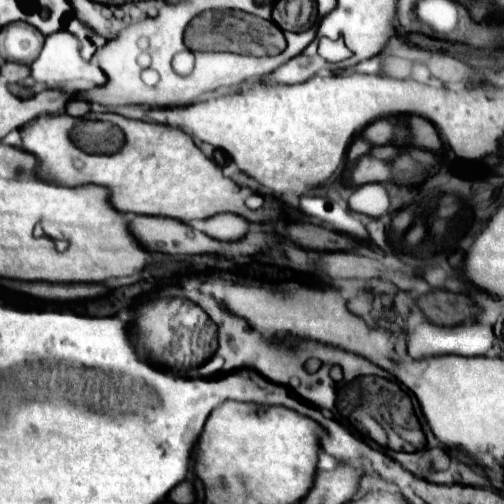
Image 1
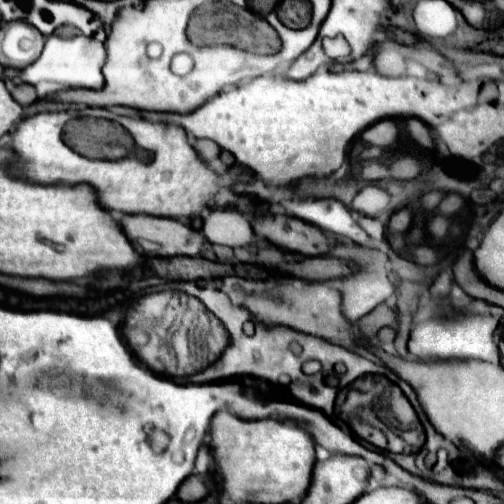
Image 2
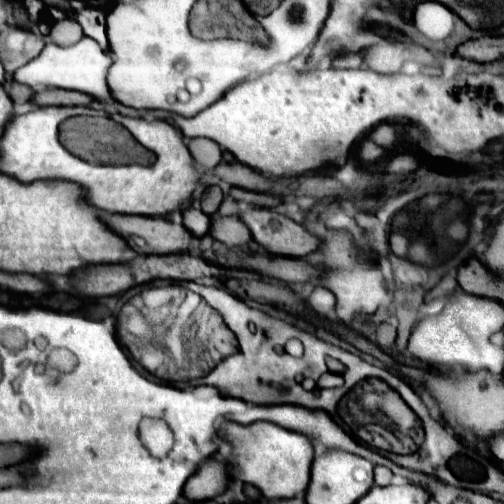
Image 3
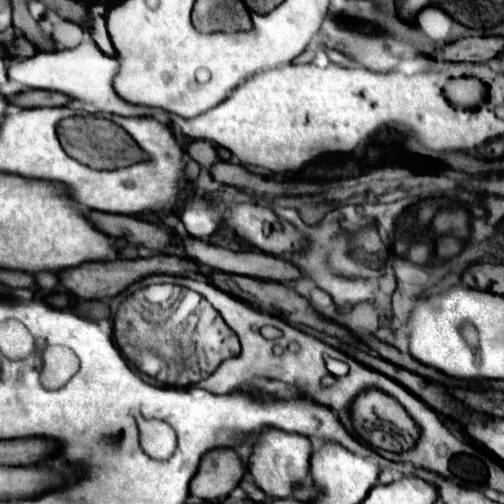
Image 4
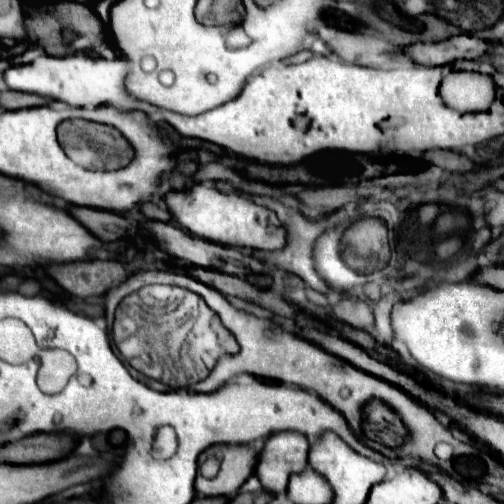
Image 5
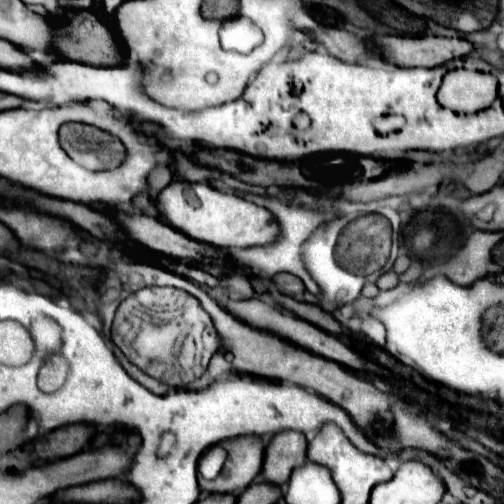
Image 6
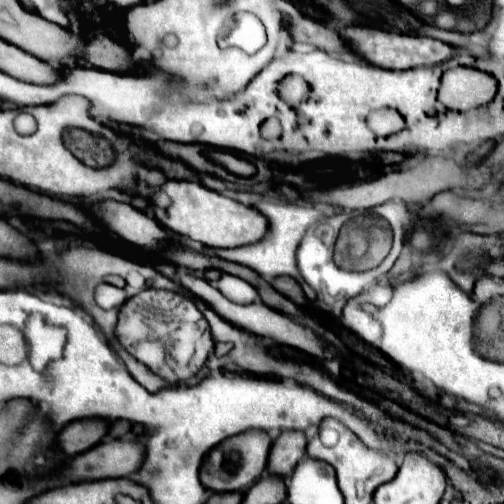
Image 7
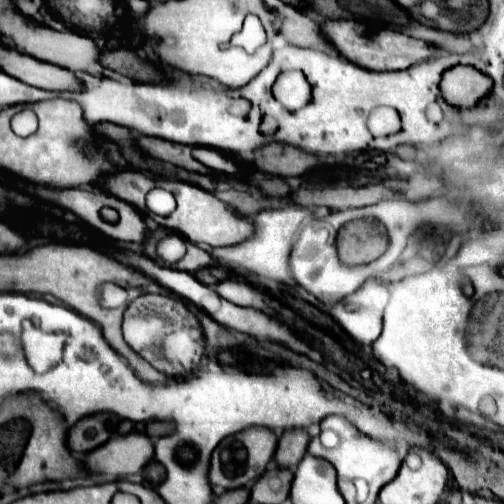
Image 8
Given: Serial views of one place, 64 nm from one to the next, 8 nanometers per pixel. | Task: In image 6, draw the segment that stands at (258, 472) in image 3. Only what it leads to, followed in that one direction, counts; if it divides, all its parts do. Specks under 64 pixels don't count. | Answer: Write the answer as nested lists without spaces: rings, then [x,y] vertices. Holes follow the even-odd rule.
[[[278,432],[264,454],[264,476],[268,482],[284,486],[290,472],[306,462],[306,438],[302,432]]]

